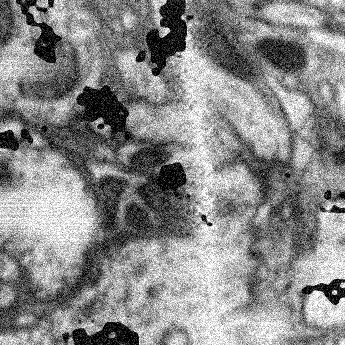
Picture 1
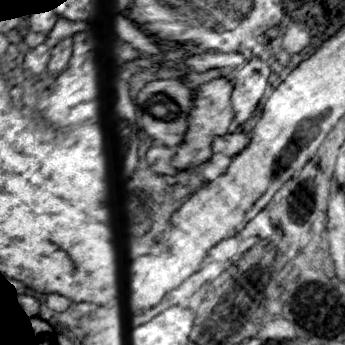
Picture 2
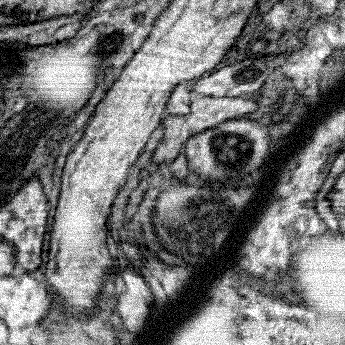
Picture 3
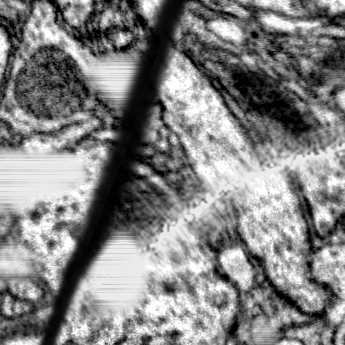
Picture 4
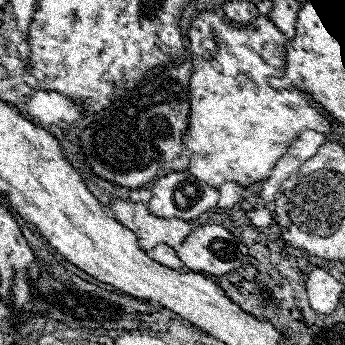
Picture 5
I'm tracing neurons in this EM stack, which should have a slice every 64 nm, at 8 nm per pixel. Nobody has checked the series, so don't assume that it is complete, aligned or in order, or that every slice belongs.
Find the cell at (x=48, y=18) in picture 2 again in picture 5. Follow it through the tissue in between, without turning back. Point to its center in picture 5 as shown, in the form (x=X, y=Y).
(x=285, y=7)

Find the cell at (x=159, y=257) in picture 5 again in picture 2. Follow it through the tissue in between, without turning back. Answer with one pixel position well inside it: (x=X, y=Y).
(x=228, y=144)

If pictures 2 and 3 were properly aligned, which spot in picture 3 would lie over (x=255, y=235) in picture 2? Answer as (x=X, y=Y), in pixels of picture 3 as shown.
(x=87, y=102)

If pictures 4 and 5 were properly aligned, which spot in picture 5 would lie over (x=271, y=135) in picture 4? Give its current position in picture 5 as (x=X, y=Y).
(x=36, y=263)

